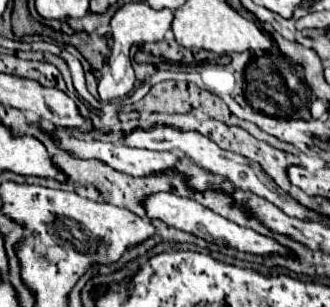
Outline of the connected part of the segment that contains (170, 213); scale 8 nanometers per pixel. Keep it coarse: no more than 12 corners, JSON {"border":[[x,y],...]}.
{"border":[[152,193],[150,219],[254,255],[290,255],[272,237],[216,215],[198,201]]}

